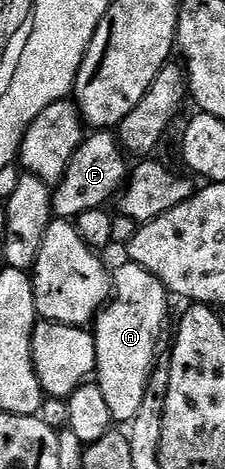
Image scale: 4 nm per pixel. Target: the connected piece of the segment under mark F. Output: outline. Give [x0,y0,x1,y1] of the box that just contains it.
[52,129,130,221]

